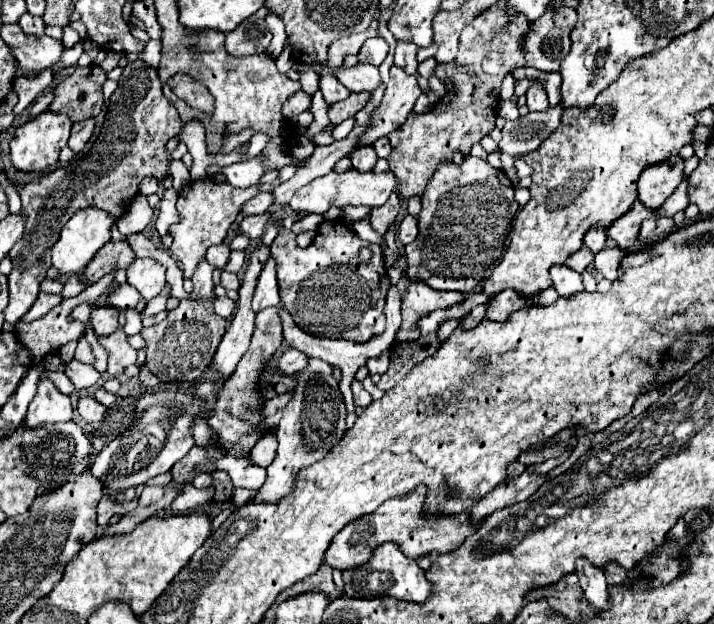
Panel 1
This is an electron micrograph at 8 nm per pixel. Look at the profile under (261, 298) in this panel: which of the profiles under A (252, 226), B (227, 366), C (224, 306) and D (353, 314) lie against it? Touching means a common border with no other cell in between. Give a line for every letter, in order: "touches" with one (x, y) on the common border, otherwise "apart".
A: apart
B: touches (254, 285)
C: apart
D: touches (277, 278)

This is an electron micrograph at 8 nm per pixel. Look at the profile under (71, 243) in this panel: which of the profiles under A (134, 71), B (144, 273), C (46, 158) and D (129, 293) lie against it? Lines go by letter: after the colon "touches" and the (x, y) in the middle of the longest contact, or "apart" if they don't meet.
A: touches (69, 219)
B: apart
C: apart
D: apart

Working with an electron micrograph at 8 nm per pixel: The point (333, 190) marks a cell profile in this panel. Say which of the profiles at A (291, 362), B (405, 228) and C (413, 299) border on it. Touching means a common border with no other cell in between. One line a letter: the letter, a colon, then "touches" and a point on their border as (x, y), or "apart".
A: apart
B: apart
C: apart

